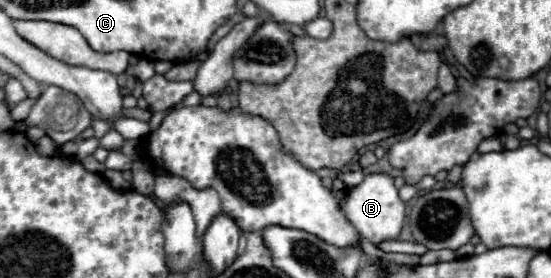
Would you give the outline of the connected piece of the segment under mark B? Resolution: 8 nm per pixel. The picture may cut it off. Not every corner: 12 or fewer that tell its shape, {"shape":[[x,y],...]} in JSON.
{"shape":[[384,173],[348,191],[342,209],[378,245],[398,239],[406,205]]}

